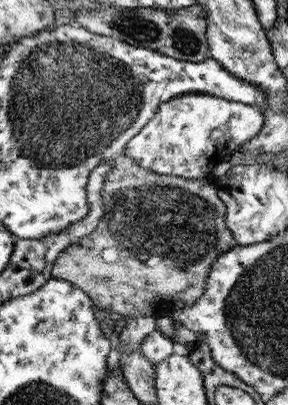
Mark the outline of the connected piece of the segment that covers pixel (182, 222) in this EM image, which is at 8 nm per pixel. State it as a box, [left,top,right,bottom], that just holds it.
[51,154,238,319]

